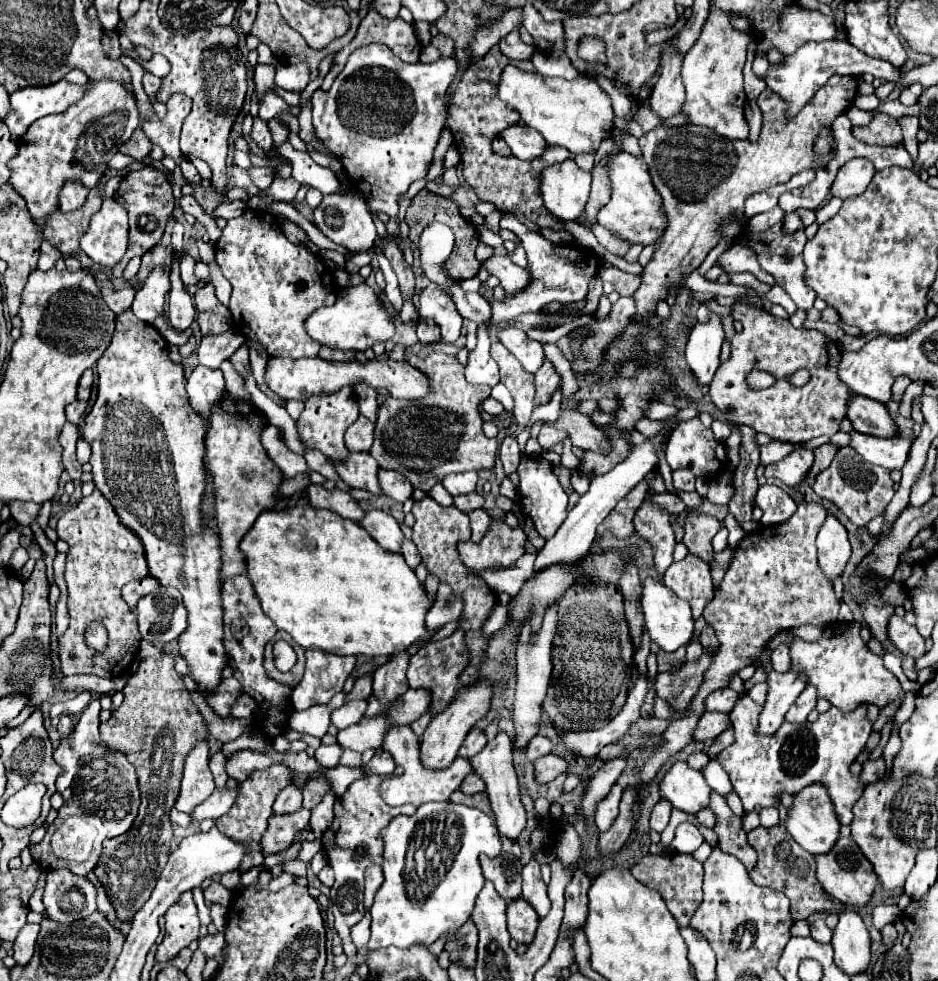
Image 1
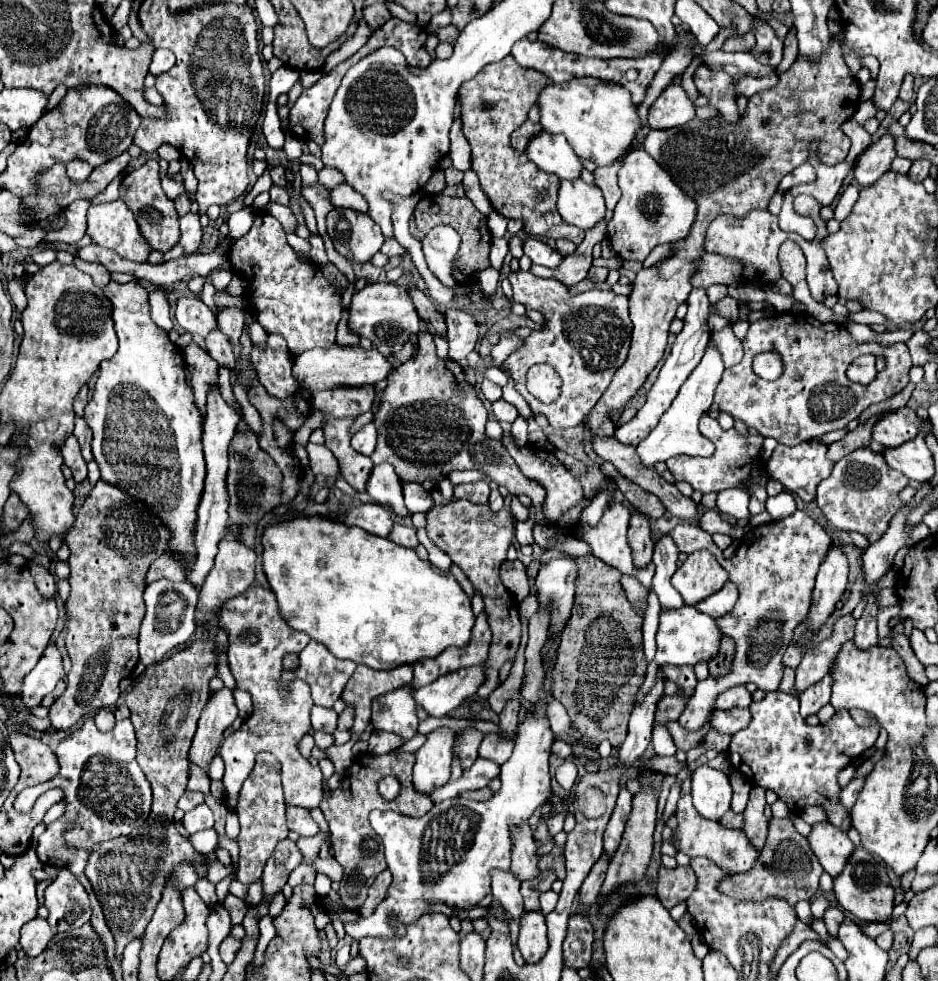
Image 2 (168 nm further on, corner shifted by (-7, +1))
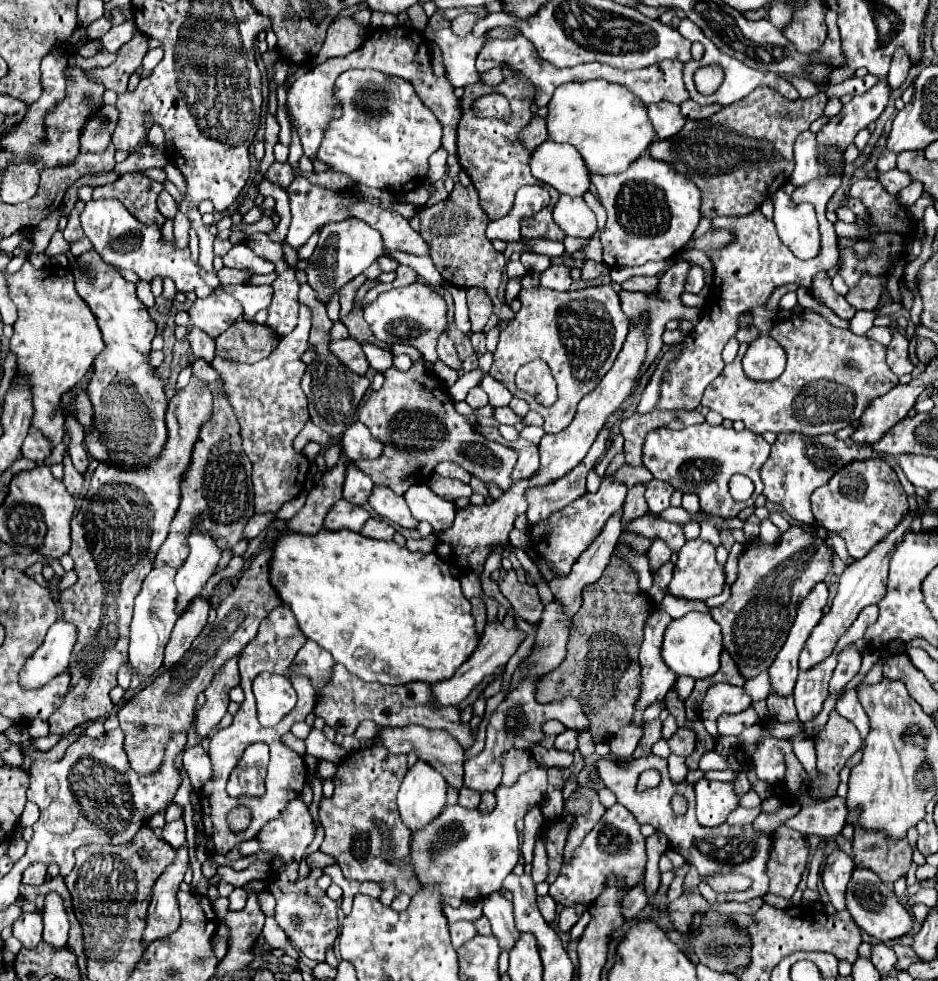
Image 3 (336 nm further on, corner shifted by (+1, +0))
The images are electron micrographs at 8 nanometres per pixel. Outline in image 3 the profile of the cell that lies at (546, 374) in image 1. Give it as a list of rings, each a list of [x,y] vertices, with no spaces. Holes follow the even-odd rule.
[[[590,286],[584,290],[576,290],[576,292],[556,292],[556,290],[548,290],[548,288],[530,288],[530,290],[522,290],[520,292],[520,302],[522,308],[516,314],[516,318],[500,332],[500,342],[498,348],[494,352],[494,362],[490,368],[490,376],[496,378],[498,382],[506,384],[506,388],[516,396],[516,398],[524,398],[532,410],[536,410],[538,414],[542,414],[544,418],[544,432],[560,432],[564,430],[572,416],[576,414],[576,406],[578,402],[590,394],[598,382],[604,378],[604,374],[612,368],[618,352],[622,350],[622,344],[626,340],[626,332],[628,332],[628,318],[622,314],[620,308],[620,298],[618,294],[612,290],[612,286]],[[532,360],[544,360],[550,370],[552,376],[556,378],[558,384],[558,400],[552,406],[540,406],[530,394],[516,390],[514,384],[514,374],[518,372],[518,368],[522,364],[528,364]]]

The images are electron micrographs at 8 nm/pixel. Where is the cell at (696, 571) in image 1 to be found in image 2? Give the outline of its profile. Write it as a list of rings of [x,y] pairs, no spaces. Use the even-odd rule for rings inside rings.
[[[694,551],[672,575],[674,589],[686,605],[696,605],[714,595],[728,581],[728,573],[708,551]]]

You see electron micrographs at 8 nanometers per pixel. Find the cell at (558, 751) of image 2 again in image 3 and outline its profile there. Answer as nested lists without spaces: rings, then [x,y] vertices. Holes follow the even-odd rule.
[[[564,730],[562,734],[558,734],[556,738],[556,748],[558,750],[568,750],[574,752],[578,748],[578,730]]]

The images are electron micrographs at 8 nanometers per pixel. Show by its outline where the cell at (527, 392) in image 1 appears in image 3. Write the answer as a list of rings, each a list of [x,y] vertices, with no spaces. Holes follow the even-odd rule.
[[[534,360],[520,368],[516,374],[516,386],[534,396],[542,406],[550,406],[556,400],[556,384],[550,368],[542,360]]]

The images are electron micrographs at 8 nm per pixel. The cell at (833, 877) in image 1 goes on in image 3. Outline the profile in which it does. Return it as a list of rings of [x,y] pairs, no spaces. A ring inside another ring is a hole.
[[[860,868],[854,870],[846,890],[846,908],[850,910],[854,922],[878,942],[898,940],[914,930],[912,914],[898,902],[898,898],[894,900],[894,892],[870,870],[860,870]]]

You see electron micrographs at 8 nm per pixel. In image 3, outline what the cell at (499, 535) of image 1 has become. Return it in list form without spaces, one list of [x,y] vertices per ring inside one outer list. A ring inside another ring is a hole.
[[[510,570],[502,580],[500,580],[500,590],[502,594],[508,598],[508,602],[512,604],[514,612],[524,618],[528,624],[538,624],[540,616],[542,616],[542,602],[540,596],[536,592],[534,584],[528,582],[518,582],[516,572]]]

